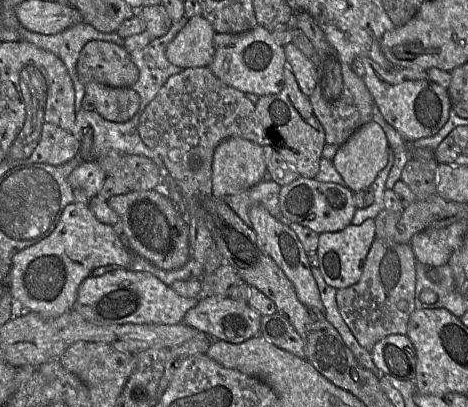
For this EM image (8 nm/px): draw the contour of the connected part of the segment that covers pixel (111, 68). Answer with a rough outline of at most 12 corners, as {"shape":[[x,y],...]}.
{"shape":[[90,41],[80,52],[83,84],[131,88],[139,70],[124,48]]}

